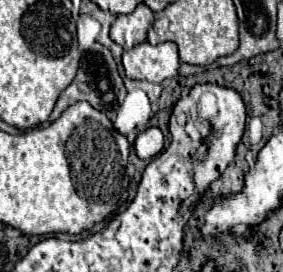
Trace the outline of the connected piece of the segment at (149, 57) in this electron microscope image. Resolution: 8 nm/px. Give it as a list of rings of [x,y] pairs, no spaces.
[[[142,42],[130,50],[124,50],[122,64],[128,78],[160,84],[178,76],[180,56],[174,42],[162,42],[156,46]]]

